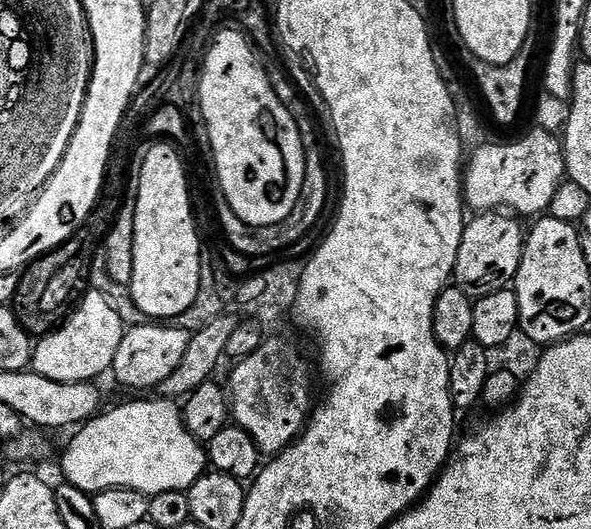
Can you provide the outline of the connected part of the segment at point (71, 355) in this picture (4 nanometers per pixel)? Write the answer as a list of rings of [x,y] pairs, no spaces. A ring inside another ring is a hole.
[[[90,288],[77,310],[41,342],[33,345],[32,372],[56,381],[88,381],[110,368],[123,332],[123,319],[104,293]]]

